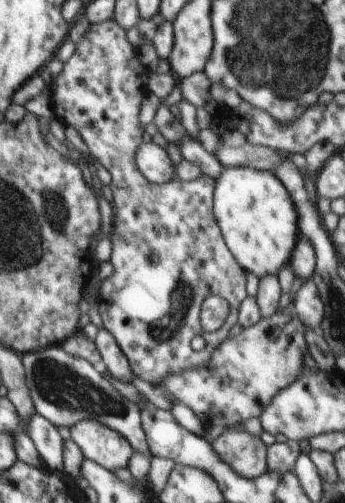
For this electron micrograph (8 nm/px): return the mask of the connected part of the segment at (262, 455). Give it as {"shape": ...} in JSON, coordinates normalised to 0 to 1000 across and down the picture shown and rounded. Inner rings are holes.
{"shape":[[[661,851],[612,885],[632,907],[699,948],[745,952],[774,930],[774,887],[754,867],[701,851]]]}

